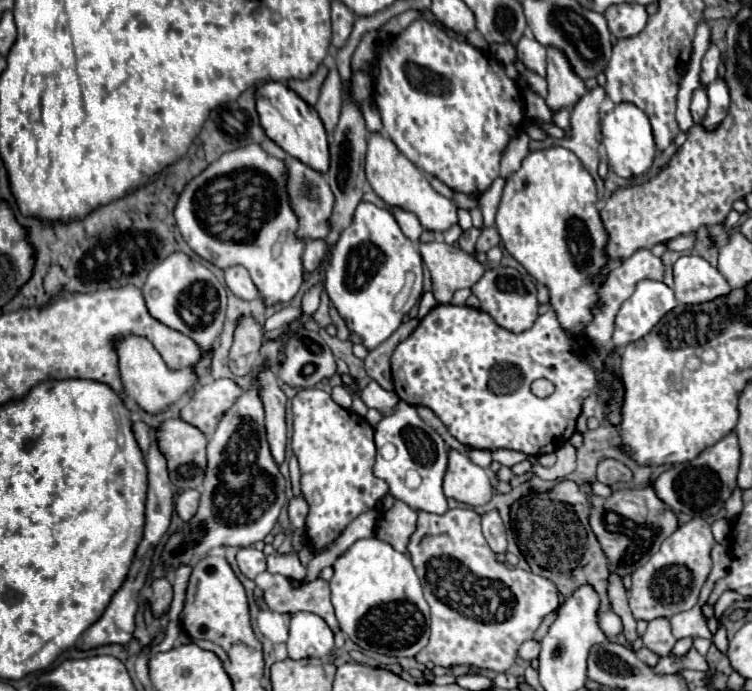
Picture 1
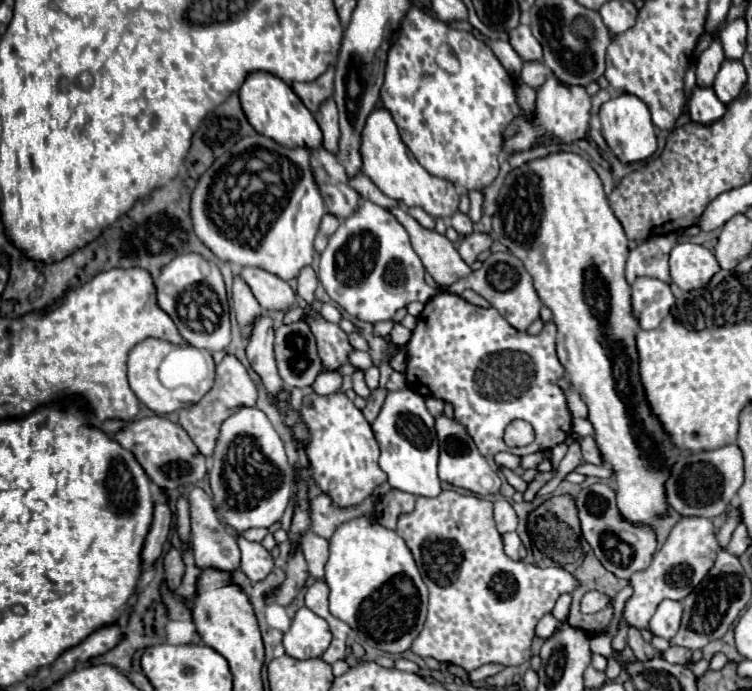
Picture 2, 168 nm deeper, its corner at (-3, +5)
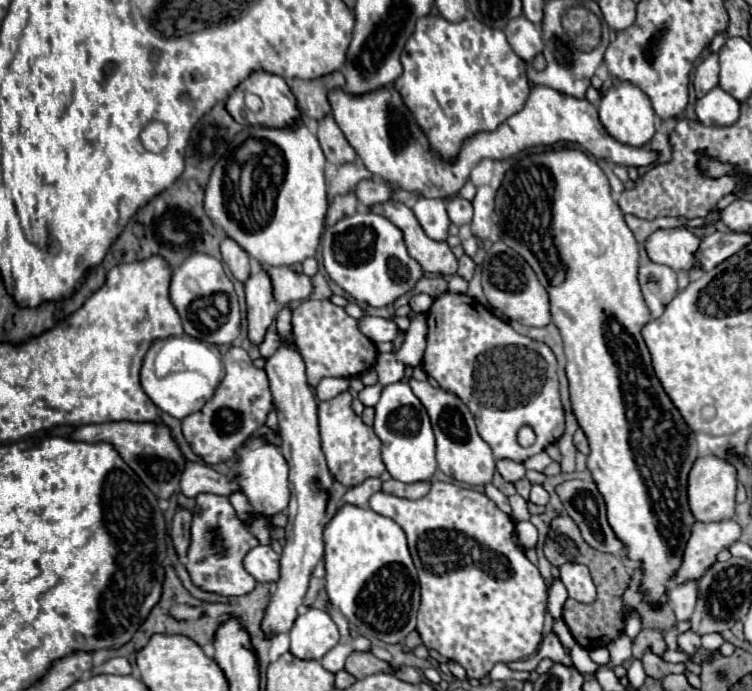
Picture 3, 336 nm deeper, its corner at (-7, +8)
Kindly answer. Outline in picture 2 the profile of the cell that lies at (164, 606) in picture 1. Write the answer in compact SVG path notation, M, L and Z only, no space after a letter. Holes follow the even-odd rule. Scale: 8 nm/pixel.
M172 548L168 550L168 554L164 556L164 578L168 584L168 590L176 590L182 582L184 576L184 562L182 562L182 552Z

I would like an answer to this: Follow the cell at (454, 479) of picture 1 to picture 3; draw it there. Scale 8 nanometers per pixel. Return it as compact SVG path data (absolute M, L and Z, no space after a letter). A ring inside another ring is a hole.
M414 377L408 379L408 385L430 415L432 429L436 435L436 461L442 473L470 485L490 483L496 471L496 461L490 451L490 445L478 435L474 417L470 409L462 403L462 399L458 399L458 395L454 395L452 391L446 391L442 387L432 387L428 381L416 381Z

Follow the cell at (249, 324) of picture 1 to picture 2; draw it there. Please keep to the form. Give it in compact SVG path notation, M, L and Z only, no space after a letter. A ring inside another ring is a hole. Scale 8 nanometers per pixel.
M234 266L234 290L232 290L236 320L242 330L242 338L246 340L246 334L250 334L250 326L254 326L254 318L262 314L262 306L258 306L258 300L254 298L252 290L238 278L238 268Z

